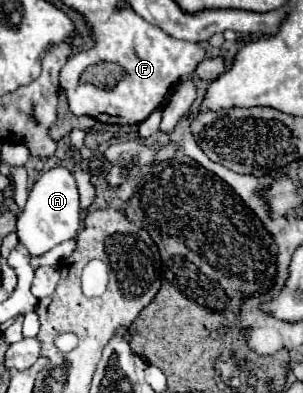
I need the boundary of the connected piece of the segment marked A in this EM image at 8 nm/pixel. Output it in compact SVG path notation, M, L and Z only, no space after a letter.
M52 166L46 170L28 194L26 208L18 218L16 230L20 238L20 246L28 250L30 256L42 256L60 242L76 238L80 230L80 206L78 206L78 188L72 172L64 166Z

